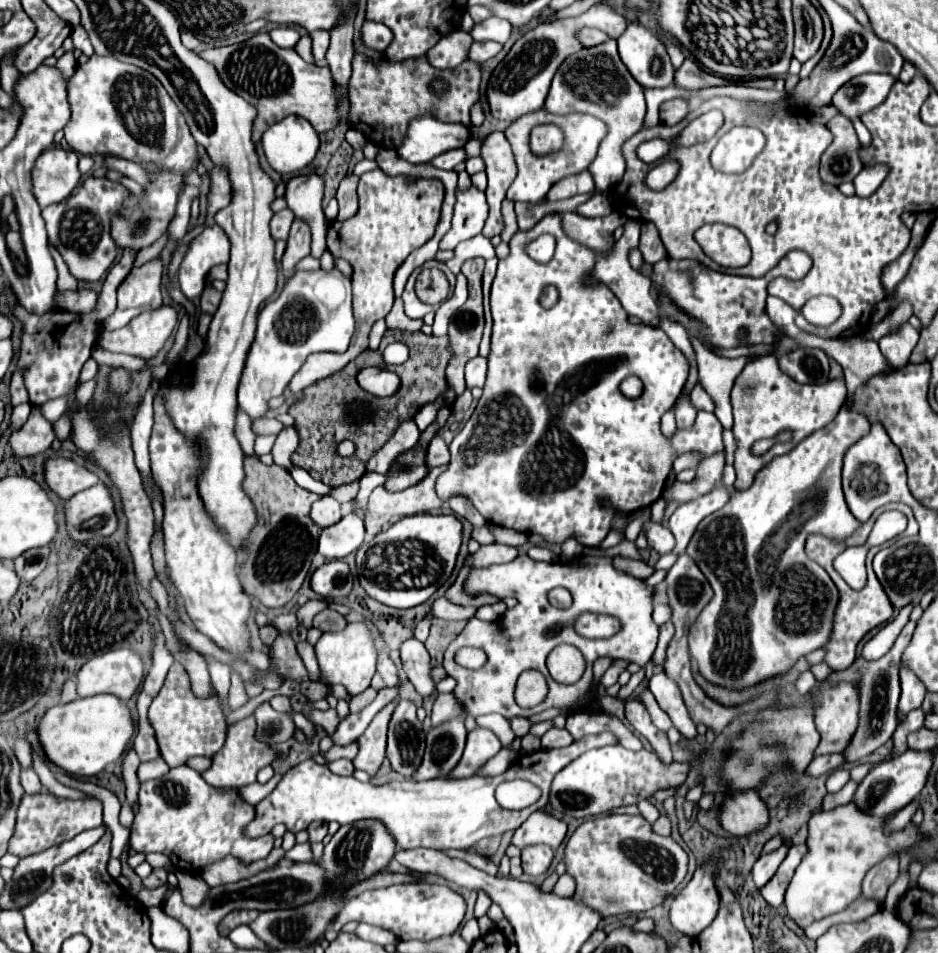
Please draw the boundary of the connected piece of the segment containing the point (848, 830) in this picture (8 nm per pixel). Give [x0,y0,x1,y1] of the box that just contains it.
[786,802,916,926]

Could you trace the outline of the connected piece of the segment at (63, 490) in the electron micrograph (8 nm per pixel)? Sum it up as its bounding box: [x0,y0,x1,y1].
[46,458,100,500]

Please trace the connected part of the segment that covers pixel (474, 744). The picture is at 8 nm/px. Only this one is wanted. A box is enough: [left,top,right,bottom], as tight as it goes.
[450,726,502,778]

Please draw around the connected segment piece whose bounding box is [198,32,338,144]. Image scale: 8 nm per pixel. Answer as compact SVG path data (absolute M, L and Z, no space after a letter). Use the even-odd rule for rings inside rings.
M260 32L240 44L202 50L198 56L218 70L224 86L234 90L238 96L242 96L248 104L252 104L258 110L252 126L254 144L260 142L268 126L272 126L288 114L306 118L316 132L326 132L334 128L338 122L336 92L330 70L304 62L292 48L278 48L270 40L268 32Z

